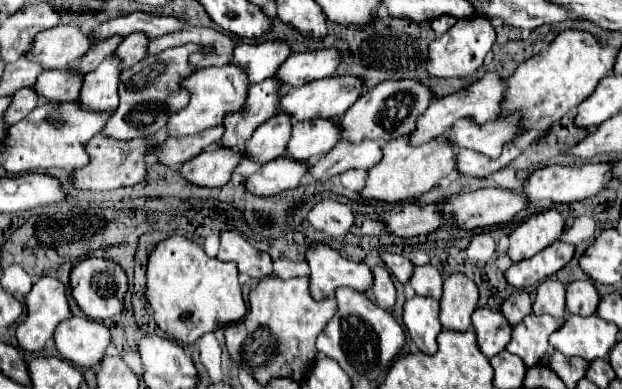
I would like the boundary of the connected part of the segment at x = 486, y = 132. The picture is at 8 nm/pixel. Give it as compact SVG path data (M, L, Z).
M503 117L483 125L471 125L471 121L457 121L447 135L449 143L455 147L465 147L471 151L479 151L487 157L497 157L499 149L505 143L511 143L519 137L517 117Z

